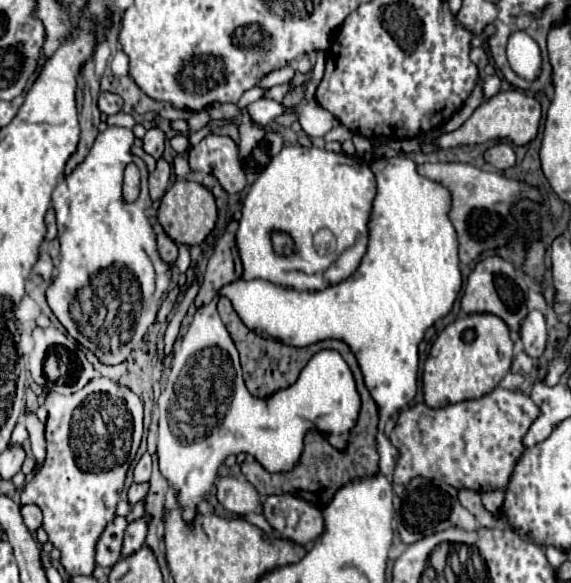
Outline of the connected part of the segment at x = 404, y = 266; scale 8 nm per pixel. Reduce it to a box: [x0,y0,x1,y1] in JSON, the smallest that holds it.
[220,155,462,425]

